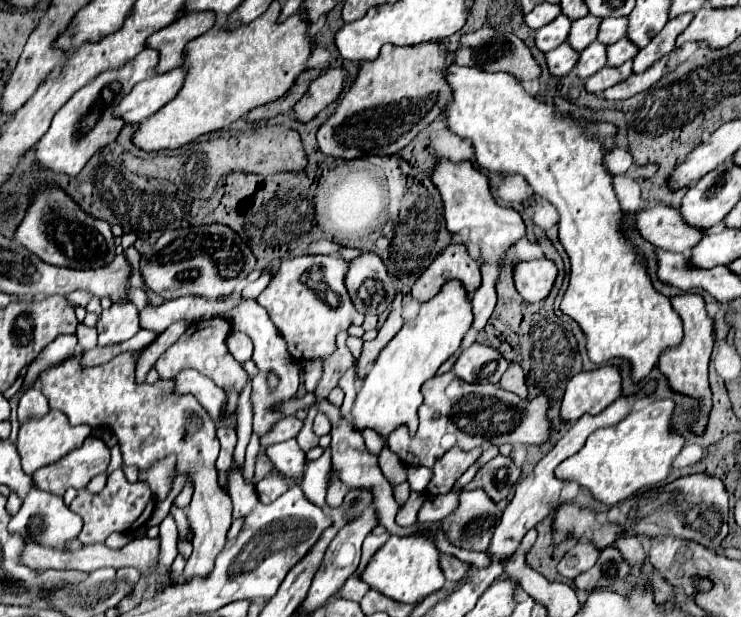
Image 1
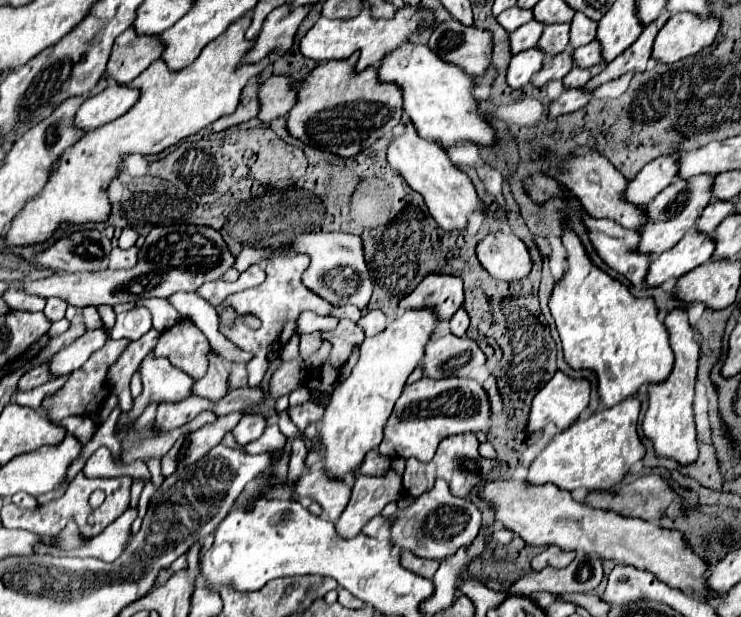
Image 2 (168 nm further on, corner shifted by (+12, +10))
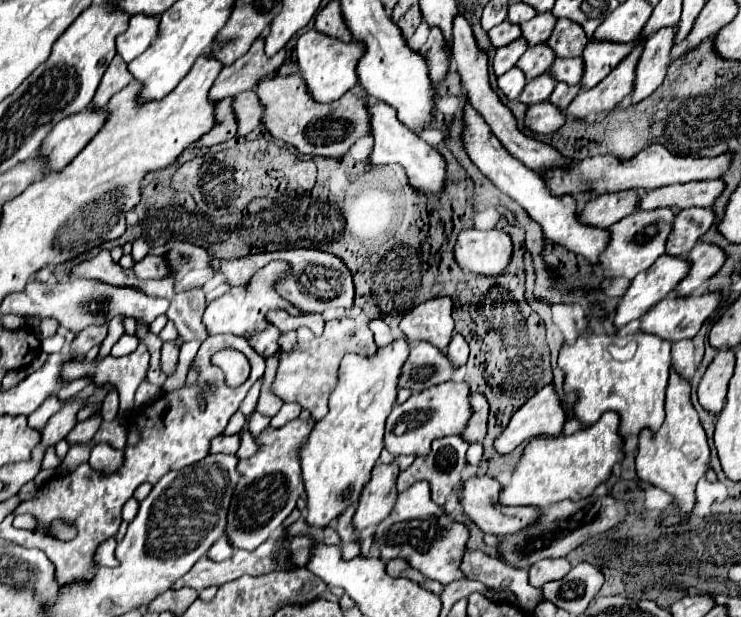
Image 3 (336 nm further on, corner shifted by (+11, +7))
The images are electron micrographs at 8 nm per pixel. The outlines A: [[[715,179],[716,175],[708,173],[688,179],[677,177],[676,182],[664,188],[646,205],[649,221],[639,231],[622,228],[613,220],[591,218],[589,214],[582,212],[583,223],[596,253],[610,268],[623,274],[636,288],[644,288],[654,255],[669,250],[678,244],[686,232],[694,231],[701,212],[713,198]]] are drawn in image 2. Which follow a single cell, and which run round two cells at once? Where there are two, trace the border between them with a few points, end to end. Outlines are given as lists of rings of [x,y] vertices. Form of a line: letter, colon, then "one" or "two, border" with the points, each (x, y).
A: two, border (639, 231), (640, 238), (636, 247), (640, 251), (653, 255)

